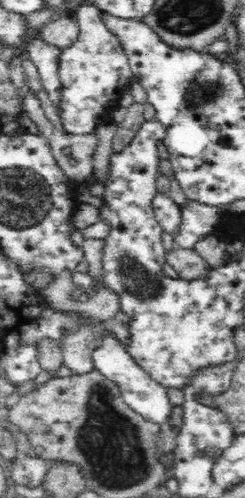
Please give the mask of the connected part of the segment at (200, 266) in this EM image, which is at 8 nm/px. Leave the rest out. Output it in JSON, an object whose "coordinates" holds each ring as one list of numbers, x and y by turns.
{"coordinates":[[180,248,165,255,169,263,178,273,178,279,192,281,208,281,212,277,213,266,193,248]]}

